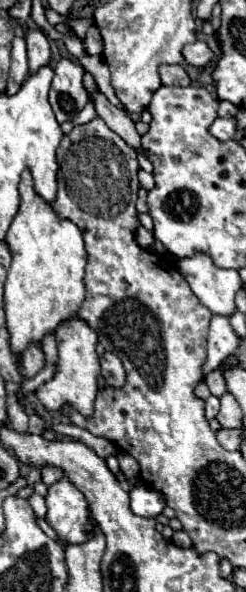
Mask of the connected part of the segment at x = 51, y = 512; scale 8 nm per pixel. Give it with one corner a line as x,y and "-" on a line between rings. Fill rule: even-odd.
63,477
49,487
47,501
47,523
67,543
85,543
93,533
91,507
87,497

